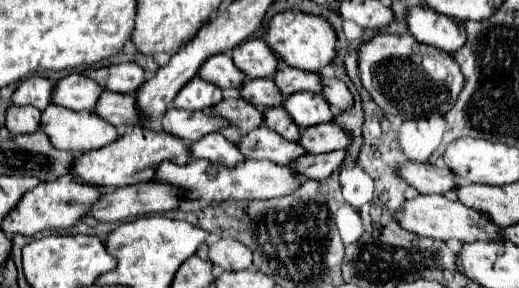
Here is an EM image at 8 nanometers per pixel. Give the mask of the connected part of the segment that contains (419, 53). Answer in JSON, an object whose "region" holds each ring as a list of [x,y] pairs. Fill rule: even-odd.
{"region":[[[380,33],[364,41],[358,49],[358,69],[360,69],[360,81],[364,89],[370,93],[370,97],[376,101],[376,105],[384,113],[400,115],[402,119],[408,119],[408,117],[422,119],[424,115],[436,115],[436,113],[444,115],[456,103],[456,97],[460,95],[460,89],[464,87],[464,77],[460,73],[460,67],[450,53],[418,43],[410,35]]]}

